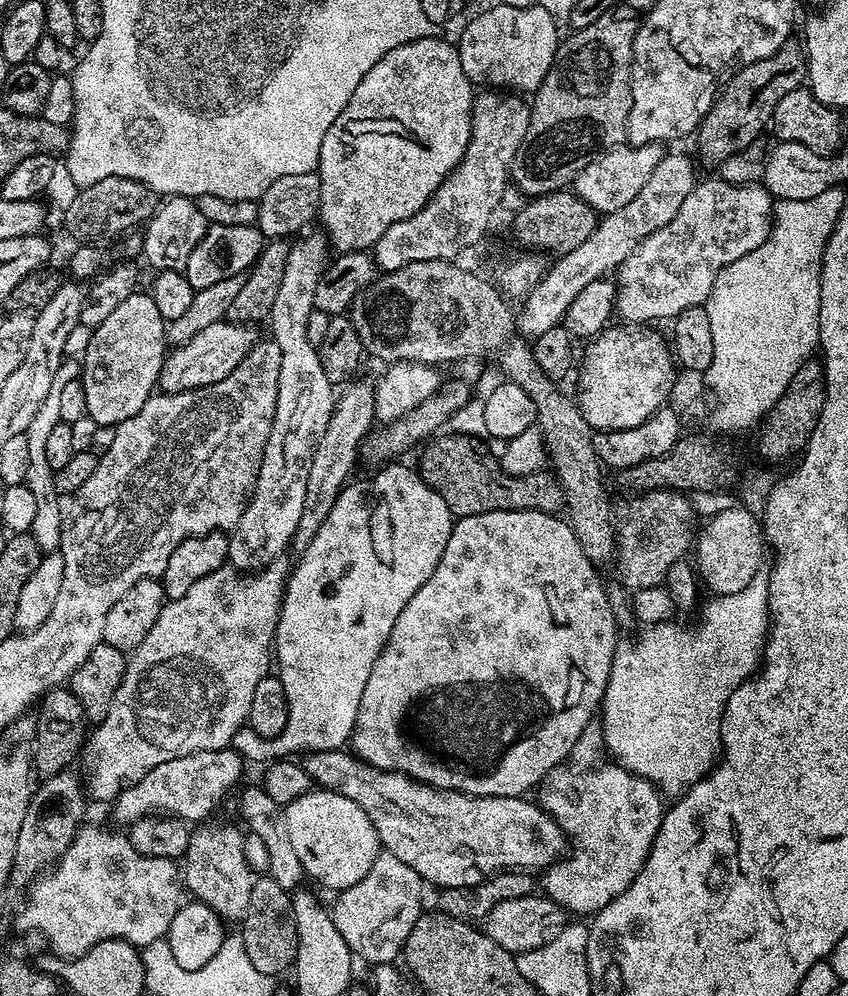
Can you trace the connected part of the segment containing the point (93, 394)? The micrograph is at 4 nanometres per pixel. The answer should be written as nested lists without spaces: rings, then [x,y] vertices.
[[[137,292],[126,298],[102,322],[93,329],[90,344],[82,355],[81,377],[83,390],[86,393],[87,417],[99,426],[115,426],[133,417],[153,395],[164,365],[164,357],[168,352],[167,323],[158,311],[149,293]]]

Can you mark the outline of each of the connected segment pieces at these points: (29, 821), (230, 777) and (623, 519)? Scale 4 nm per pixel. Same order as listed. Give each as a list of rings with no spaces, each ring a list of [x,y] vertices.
[[[65,770],[47,777],[43,783],[41,788],[39,785],[33,791],[30,807],[26,809],[22,827],[18,830],[18,846],[14,849],[11,883],[17,884],[21,890],[27,889],[37,876],[51,869],[72,845],[72,839],[85,823],[86,789],[77,773],[75,776],[72,770]]]
[[[235,747],[219,748],[216,752],[195,752],[182,758],[170,758],[162,766],[154,766],[130,787],[123,788],[111,805],[112,816],[120,826],[130,826],[144,816],[167,814],[189,822],[204,822],[216,802],[239,780],[246,762]]]
[[[659,488],[642,492],[633,504],[624,504],[615,509],[616,555],[614,568],[620,571],[619,583],[625,589],[659,588],[665,583],[670,566],[683,561],[694,544],[692,519],[696,512],[689,497],[679,490]]]

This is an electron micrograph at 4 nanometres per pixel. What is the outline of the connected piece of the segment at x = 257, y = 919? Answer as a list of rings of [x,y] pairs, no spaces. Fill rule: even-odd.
[[[267,874],[257,878],[250,890],[250,906],[244,912],[238,935],[246,946],[246,954],[250,954],[250,962],[254,962],[254,967],[262,970],[262,974],[276,978],[279,972],[287,973],[293,967],[298,950],[289,889],[278,886],[278,882],[274,882]]]

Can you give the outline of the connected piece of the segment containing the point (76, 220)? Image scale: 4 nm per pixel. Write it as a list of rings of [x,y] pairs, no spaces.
[[[102,178],[102,182],[94,182],[94,186],[79,189],[75,193],[77,196],[68,204],[68,209],[64,212],[64,228],[73,236],[76,242],[100,242],[98,240],[108,240],[111,236],[123,237],[141,226],[147,225],[148,219],[155,214],[158,207],[157,193],[147,188],[140,180],[130,178]]]

